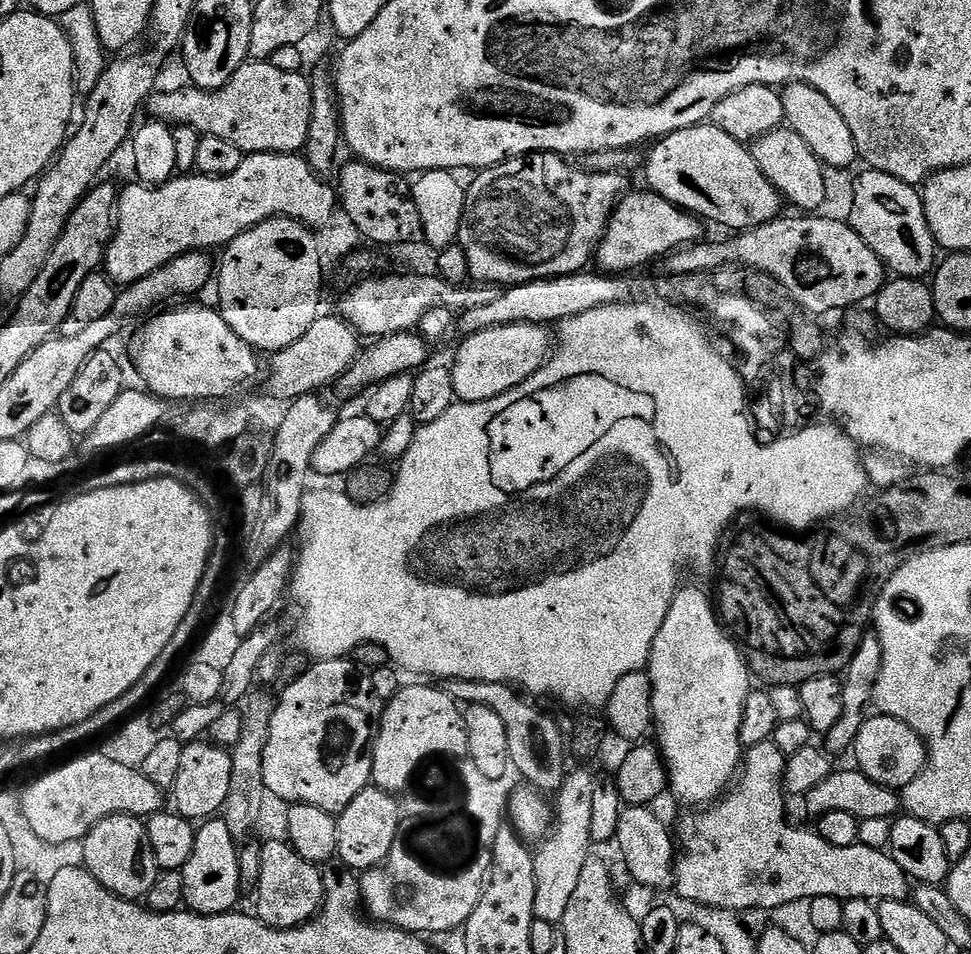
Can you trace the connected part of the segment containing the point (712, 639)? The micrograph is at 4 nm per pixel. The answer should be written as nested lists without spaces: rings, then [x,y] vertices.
[[[681,587],[680,591],[672,599],[670,610],[666,614],[666,622],[662,622],[662,630],[658,630],[658,638],[652,643],[652,653],[648,656],[647,674],[652,683],[652,705],[654,706],[655,735],[660,735],[658,747],[660,755],[664,757],[664,765],[668,767],[668,782],[671,795],[676,795],[684,804],[696,804],[692,806],[708,806],[720,799],[729,791],[730,785],[737,779],[742,768],[742,745],[740,743],[740,731],[742,730],[742,710],[746,706],[746,698],[750,691],[748,685],[749,661],[740,652],[737,641],[726,631],[725,625],[718,619],[717,609],[708,601],[708,596],[700,588]]]

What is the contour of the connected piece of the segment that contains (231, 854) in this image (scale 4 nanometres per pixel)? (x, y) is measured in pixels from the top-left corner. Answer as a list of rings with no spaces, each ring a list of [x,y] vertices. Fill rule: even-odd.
[[[223,818],[205,820],[196,828],[194,850],[190,862],[182,870],[184,904],[189,912],[200,912],[203,916],[213,916],[233,911],[242,899],[240,890],[240,848],[237,840],[230,834]]]

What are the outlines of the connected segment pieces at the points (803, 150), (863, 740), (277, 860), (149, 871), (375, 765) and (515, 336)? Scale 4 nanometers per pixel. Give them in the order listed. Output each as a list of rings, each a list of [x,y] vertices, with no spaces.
[[[781,126],[762,134],[752,141],[750,151],[754,162],[758,162],[758,170],[766,174],[766,178],[780,192],[785,201],[793,204],[793,209],[804,214],[816,214],[821,211],[824,199],[828,196],[828,184],[824,181],[825,165],[806,146],[806,141],[795,130],[787,126]]]
[[[883,714],[875,715],[869,715],[862,730],[858,730],[854,745],[855,767],[864,772],[866,778],[882,786],[902,790],[910,782],[914,782],[914,778],[918,778],[928,765],[928,746],[913,728],[906,726],[906,722]]]
[[[280,840],[260,844],[262,874],[254,893],[255,915],[270,928],[298,928],[317,915],[324,903],[324,874],[317,865],[302,859],[291,844]]]
[[[111,816],[88,831],[82,841],[84,847],[83,867],[88,869],[107,892],[123,900],[139,901],[147,897],[150,886],[154,886],[158,869],[154,850],[150,846],[148,825],[138,816]]]
[[[416,682],[413,688],[401,687],[392,700],[387,701],[380,717],[380,731],[376,734],[372,759],[372,784],[384,792],[403,793],[409,784],[416,760],[420,756],[444,748],[444,752],[463,757],[468,751],[466,726],[461,705],[443,687],[427,688],[427,683]]]
[[[511,324],[487,328],[461,339],[456,361],[450,364],[457,401],[465,404],[498,398],[526,382],[546,361],[554,348],[554,336],[543,324]]]

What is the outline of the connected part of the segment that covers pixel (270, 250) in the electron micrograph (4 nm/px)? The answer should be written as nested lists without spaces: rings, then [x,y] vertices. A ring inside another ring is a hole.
[[[277,218],[255,224],[249,232],[234,238],[223,249],[224,261],[218,264],[218,284],[220,280],[220,317],[260,354],[280,352],[286,346],[294,346],[310,326],[322,314],[320,291],[324,288],[326,270],[319,262],[319,242],[317,233],[298,220]]]

